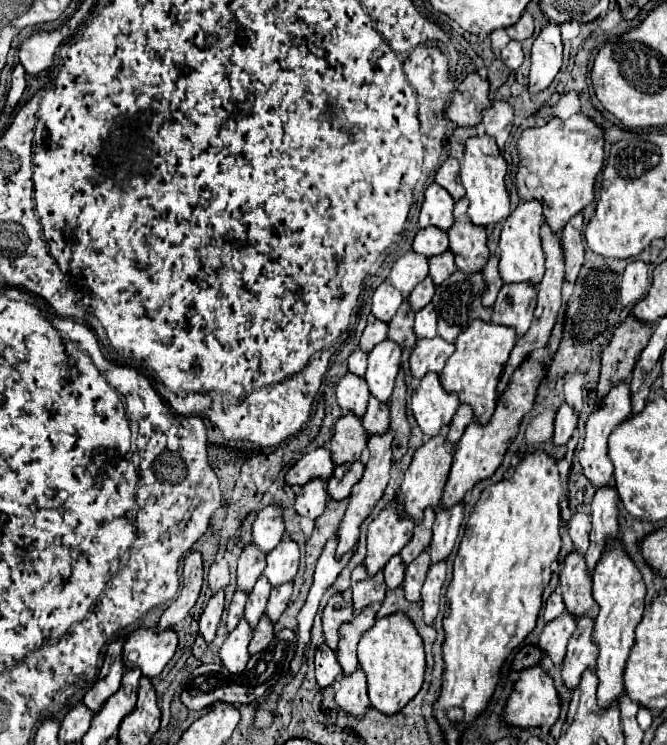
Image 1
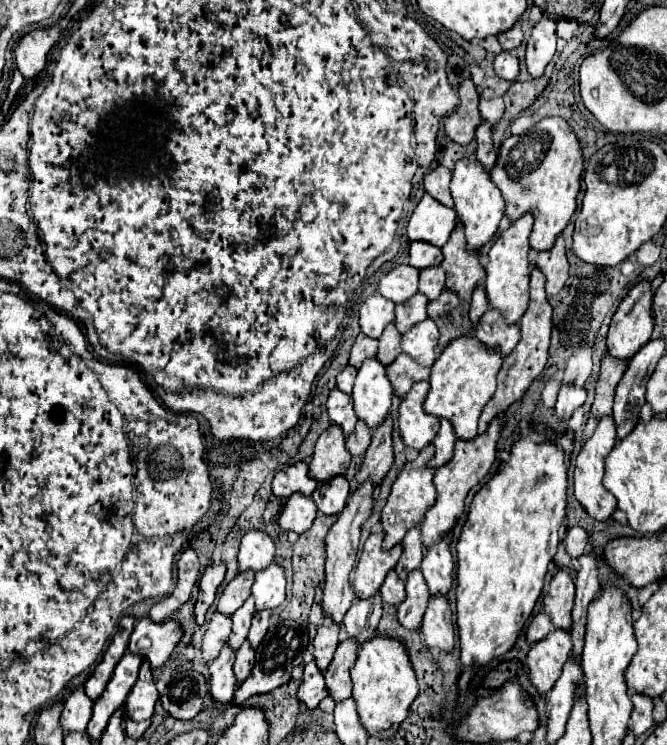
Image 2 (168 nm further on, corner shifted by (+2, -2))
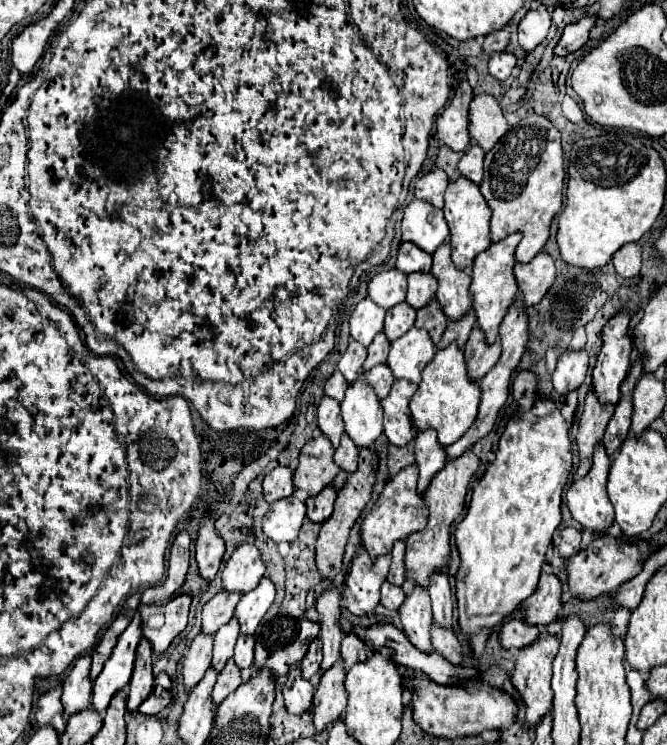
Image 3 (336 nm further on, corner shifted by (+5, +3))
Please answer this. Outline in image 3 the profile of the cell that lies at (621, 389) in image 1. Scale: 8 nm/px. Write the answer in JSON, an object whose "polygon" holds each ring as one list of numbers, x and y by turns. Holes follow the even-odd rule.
{"polygon":[[603,441,595,445,593,465,585,479,577,479,567,489,567,505,571,515,585,527,595,531,607,531,613,523,613,505,607,497,605,483,611,467,611,459,605,453]]}

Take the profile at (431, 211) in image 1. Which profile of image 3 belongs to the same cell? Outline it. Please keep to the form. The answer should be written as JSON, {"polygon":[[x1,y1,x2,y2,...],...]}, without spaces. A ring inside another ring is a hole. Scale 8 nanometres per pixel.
{"polygon":[[417,199,405,207,401,231,403,241,415,243,427,253,433,253,449,237,449,225,445,225,443,209]]}

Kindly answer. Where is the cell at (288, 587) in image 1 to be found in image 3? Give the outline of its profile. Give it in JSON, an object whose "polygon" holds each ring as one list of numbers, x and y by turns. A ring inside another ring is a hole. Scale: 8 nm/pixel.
{"polygon":[[255,635,253,637,239,637,235,645,235,663,241,669,249,669,253,665,253,647,255,647]]}

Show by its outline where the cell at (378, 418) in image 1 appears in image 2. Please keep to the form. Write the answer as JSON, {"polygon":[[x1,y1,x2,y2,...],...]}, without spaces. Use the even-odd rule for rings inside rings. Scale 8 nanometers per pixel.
{"polygon":[[362,422,356,424,354,432,346,438,346,450,352,454,352,456,364,456,364,450,368,448,368,442,370,442,370,430,368,426,364,426]]}

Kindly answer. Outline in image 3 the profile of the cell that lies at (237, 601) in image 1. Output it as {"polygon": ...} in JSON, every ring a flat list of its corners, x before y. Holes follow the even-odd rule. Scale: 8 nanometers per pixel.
{"polygon":[[205,633,195,635,185,661,183,661,183,677,185,677,185,687,193,689,197,681,203,679,205,671,211,665,211,651,213,651,213,635,205,637]]}

